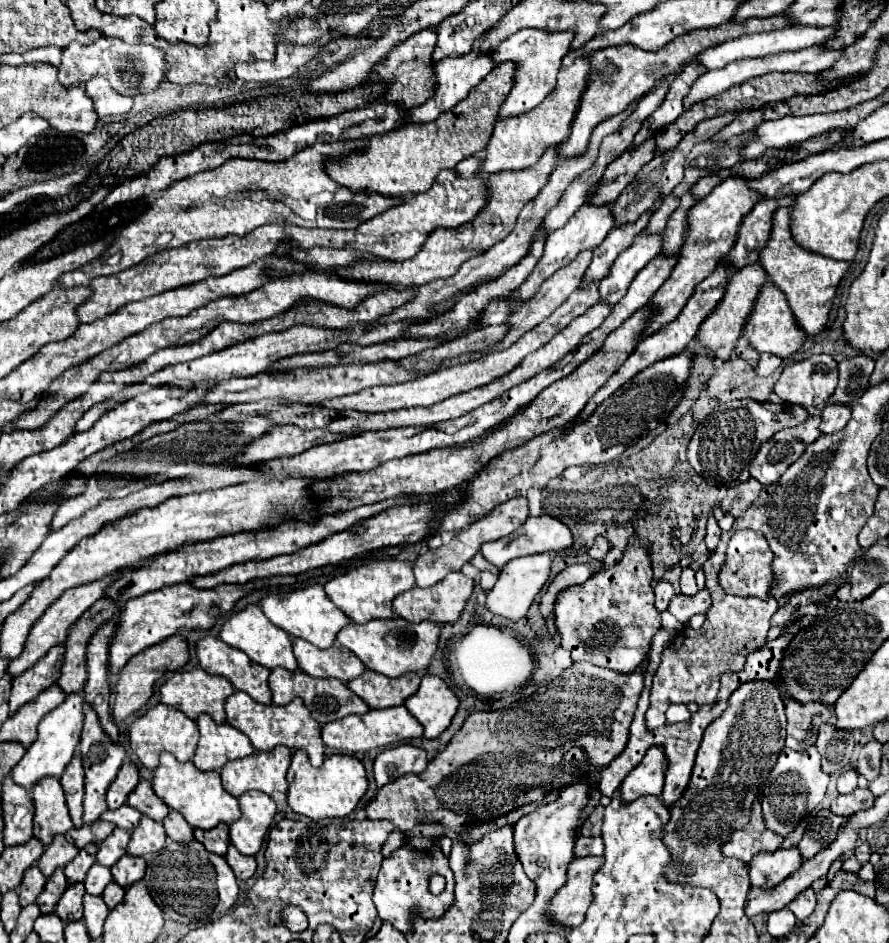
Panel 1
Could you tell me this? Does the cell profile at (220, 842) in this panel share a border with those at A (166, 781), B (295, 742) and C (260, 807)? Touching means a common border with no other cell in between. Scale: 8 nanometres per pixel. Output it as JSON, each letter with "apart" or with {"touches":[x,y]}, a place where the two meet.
{"A":{"touches":[211,827]},"B":"apart","C":{"touches":[228,833]}}

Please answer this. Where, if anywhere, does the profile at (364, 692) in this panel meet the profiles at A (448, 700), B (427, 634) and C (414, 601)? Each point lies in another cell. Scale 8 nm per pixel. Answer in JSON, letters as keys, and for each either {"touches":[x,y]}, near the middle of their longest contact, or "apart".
{"A":{"touches":[416,689]},"B":{"touches":[391,676]},"C":"apart"}

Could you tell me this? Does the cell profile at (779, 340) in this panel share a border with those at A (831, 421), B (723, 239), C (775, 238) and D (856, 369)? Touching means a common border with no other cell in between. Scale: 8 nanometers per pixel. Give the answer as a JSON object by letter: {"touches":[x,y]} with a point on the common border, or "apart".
{"A":"apart","B":"apart","C":{"touches":[788,306]},"D":"apart"}

